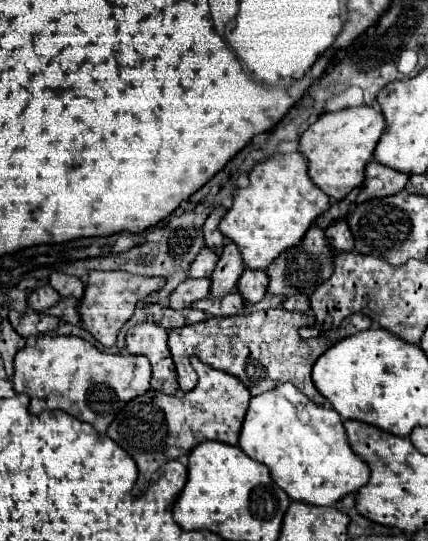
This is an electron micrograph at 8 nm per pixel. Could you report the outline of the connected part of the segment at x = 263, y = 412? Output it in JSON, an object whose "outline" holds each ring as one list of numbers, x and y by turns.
{"outline":[[281,384,259,396,253,396,249,410,243,420,239,448,247,452,253,460,265,464,271,470,271,478,279,488,283,488,291,500,301,500,317,506,331,506,347,494,355,494,361,486,369,482,369,466,357,456,347,440,341,416,333,408,317,406,305,394,301,394,293,384]]}

